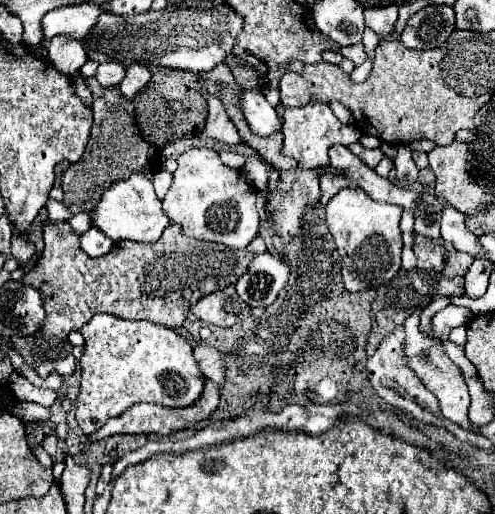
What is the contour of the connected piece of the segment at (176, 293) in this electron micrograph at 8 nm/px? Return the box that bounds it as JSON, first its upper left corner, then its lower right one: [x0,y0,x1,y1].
[20,221,266,357]

